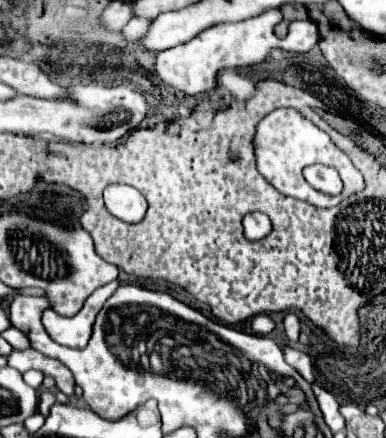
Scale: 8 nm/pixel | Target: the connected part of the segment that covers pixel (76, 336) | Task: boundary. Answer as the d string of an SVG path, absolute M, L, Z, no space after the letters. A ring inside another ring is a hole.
M117 278L113 283L97 289L85 301L83 309L73 317L63 317L63 315L55 313L53 309L45 309L43 311L43 327L47 329L49 337L53 341L57 341L59 345L73 347L73 349L83 349L87 345L89 337L91 337L91 327L93 327L97 311L101 311L105 299L113 295L113 291L119 287L119 284Z

